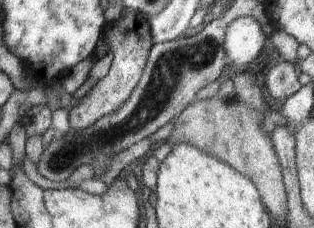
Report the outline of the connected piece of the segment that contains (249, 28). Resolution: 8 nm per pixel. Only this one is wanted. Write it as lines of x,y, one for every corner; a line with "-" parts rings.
252,16
239,17
226,30
224,49
226,61
233,69
245,69
265,48
267,34

